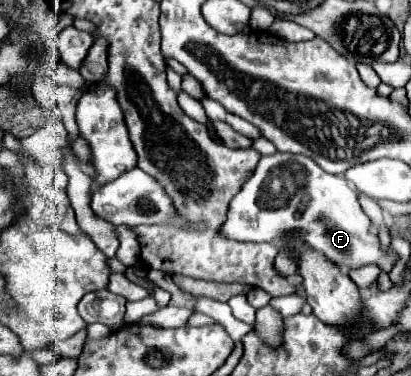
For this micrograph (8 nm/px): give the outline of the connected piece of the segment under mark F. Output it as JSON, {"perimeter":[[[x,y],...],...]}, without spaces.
{"perimeter":[[[277,152],[263,156],[255,174],[233,196],[221,234],[237,242],[281,244],[283,236],[295,234],[313,250],[333,260],[343,272],[363,264],[379,264],[381,270],[393,268],[393,258],[379,250],[379,238],[371,230],[371,220],[363,214],[357,192],[341,176],[327,174],[311,158],[301,154]]]}

